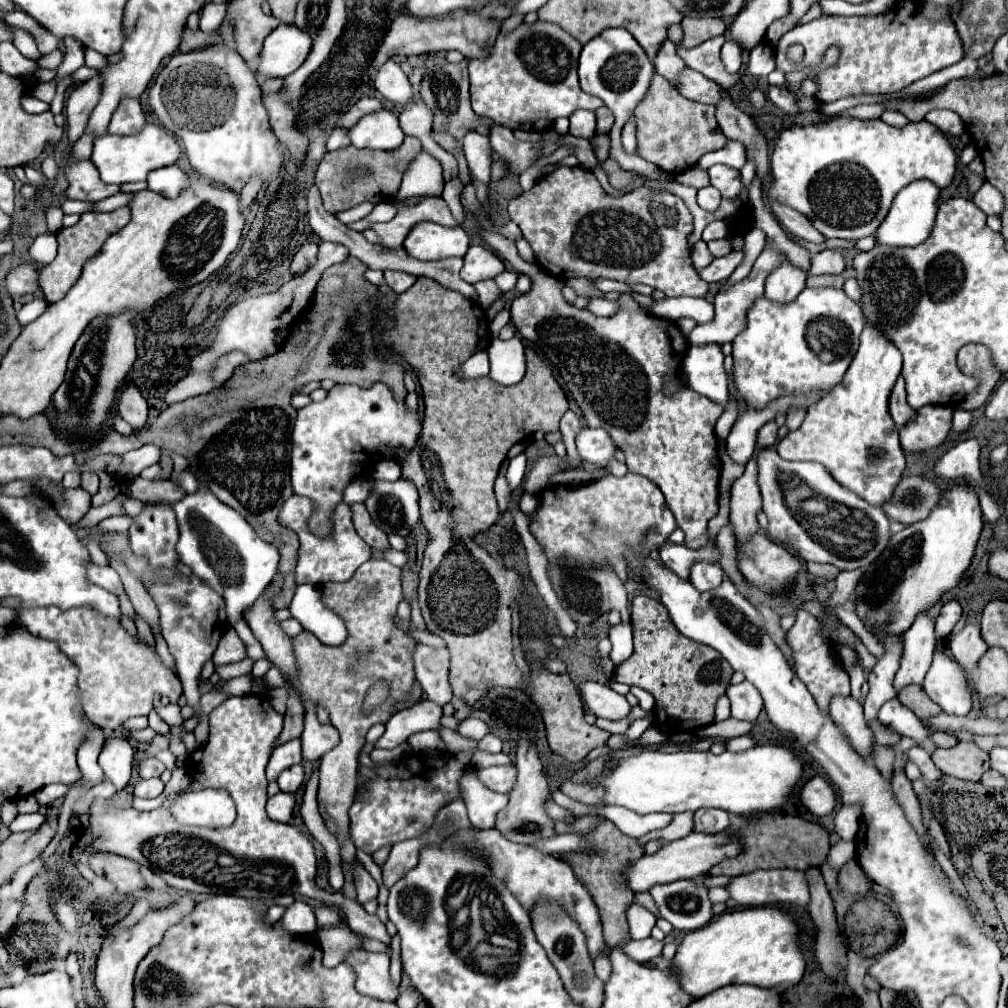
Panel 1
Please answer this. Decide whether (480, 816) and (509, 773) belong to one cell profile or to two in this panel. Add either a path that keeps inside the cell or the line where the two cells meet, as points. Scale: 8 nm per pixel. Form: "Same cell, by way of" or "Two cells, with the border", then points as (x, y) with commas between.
Two cells, with the border (471, 770), (475, 773), (475, 776), (488, 789), (491, 789), (492, 791), (495, 791), (497, 793), (508, 794)

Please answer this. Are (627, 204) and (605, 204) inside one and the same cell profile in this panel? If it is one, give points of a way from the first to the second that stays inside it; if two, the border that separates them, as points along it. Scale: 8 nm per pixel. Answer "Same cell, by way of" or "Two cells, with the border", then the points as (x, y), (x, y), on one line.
Same cell, by way of (616, 203)

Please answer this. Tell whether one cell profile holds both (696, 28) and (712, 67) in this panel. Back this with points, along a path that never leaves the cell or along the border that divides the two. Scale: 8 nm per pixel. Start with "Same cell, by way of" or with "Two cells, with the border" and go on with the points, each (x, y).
Two cells, with the border (681, 41), (682, 47), (690, 48), (697, 47), (699, 46), (699, 44), (705, 42), (705, 40), (709, 40), (709, 38), (714, 38), (717, 36)

